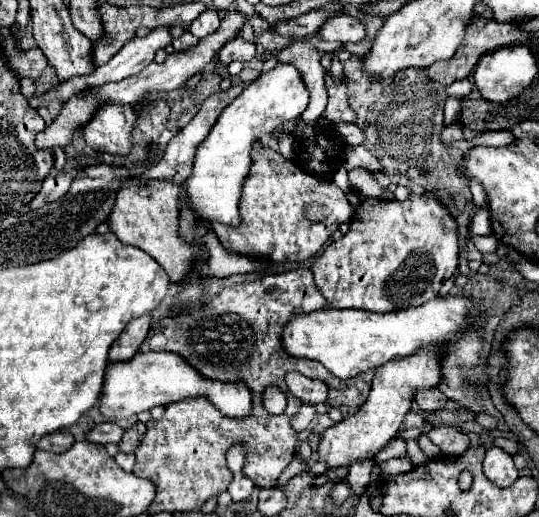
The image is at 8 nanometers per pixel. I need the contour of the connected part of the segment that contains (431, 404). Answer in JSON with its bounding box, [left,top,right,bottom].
[414,387,450,411]

